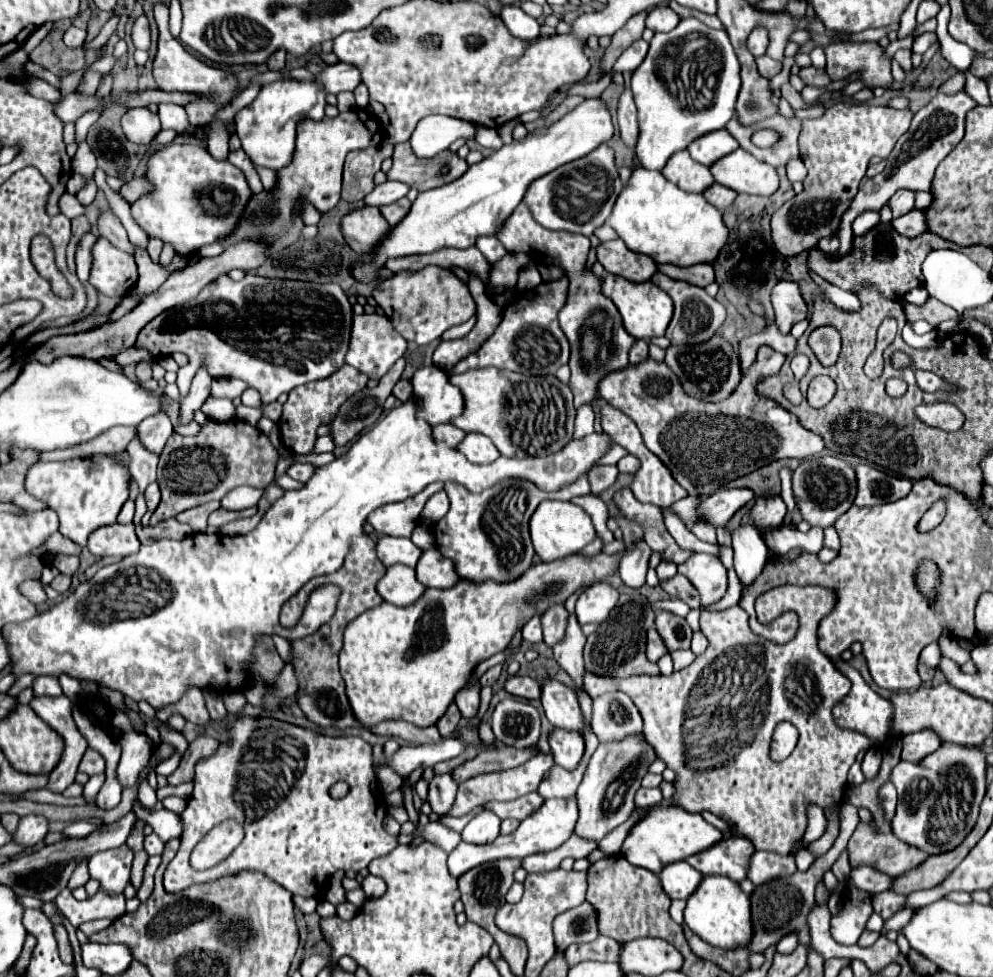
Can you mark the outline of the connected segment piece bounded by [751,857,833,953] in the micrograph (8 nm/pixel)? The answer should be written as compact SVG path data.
M821 857L817 859L809 871L793 873L791 877L779 877L773 881L767 881L765 885L757 887L755 893L751 895L751 911L753 911L753 921L755 921L755 941L751 943L751 951L765 951L769 945L777 943L779 937L799 931L799 941L811 941L809 931L807 931L807 913L811 911L815 903L815 887L823 879L823 873L831 869L833 859Z

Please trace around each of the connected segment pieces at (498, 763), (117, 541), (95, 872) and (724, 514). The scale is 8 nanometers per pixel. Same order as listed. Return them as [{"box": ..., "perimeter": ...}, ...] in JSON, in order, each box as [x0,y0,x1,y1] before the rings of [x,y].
[{"box":[453,747,539,783],"perimeter":[[[539,747],[487,749],[487,751],[481,751],[475,759],[459,765],[453,771],[453,777],[455,777],[457,783],[463,783],[463,781],[471,779],[473,775],[481,775],[481,773],[489,773],[489,771],[501,771],[501,769],[509,769],[509,767],[519,767],[521,763],[535,757],[537,753],[539,753]]]},{"box":[87,523,141,557],"perimeter":[[[113,523],[95,529],[87,541],[87,549],[95,557],[127,557],[137,553],[141,547],[135,527],[133,525],[123,525],[123,523]]]},{"box":[89,845,133,895],"perimeter":[[[127,845],[97,851],[89,859],[89,875],[91,879],[99,881],[99,889],[111,895],[119,895],[131,883],[131,861],[133,853],[127,849]]]},{"box":[701,489,755,527],"perimeter":[[[717,489],[713,495],[707,495],[701,503],[701,517],[707,519],[711,525],[719,527],[725,525],[739,509],[749,505],[755,499],[751,489]]]}]

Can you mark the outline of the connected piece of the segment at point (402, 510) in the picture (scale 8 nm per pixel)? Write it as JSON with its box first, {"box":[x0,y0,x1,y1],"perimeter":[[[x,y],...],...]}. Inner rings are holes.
{"box":[367,485,443,537],"perimeter":[[[427,485],[421,493],[415,497],[401,501],[401,503],[389,503],[379,507],[377,511],[369,513],[367,523],[373,525],[373,529],[381,535],[393,535],[393,537],[411,537],[411,531],[417,525],[419,513],[425,505],[425,501],[435,493],[443,489],[443,485]]]}

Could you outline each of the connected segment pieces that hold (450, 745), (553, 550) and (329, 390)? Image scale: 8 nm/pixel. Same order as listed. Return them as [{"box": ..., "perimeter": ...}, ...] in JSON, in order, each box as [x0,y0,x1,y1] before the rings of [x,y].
[{"box":[373,737,463,777],"perimeter":[[[449,737],[439,745],[403,745],[391,757],[385,755],[385,747],[381,743],[375,743],[373,745],[373,769],[379,769],[379,765],[385,765],[389,769],[395,769],[397,775],[405,777],[413,769],[431,767],[439,761],[457,757],[457,753],[463,753],[463,743],[455,737]]]},{"box":[531,501,595,561],"perimeter":[[[543,501],[543,505],[539,505],[539,509],[533,513],[531,517],[531,539],[533,539],[533,547],[535,553],[545,561],[555,561],[555,559],[563,559],[569,555],[579,553],[585,545],[589,545],[595,539],[595,527],[591,517],[585,513],[583,507],[571,503],[571,501]]]},{"box":[277,365,369,453],"perimeter":[[[343,365],[341,369],[337,369],[335,373],[331,373],[325,379],[311,381],[311,383],[305,383],[305,385],[291,389],[289,399],[283,405],[283,413],[277,421],[283,445],[289,447],[293,453],[311,453],[315,449],[317,429],[321,425],[331,423],[337,417],[337,411],[343,405],[343,401],[347,397],[351,397],[353,393],[361,391],[367,385],[367,381],[369,379],[363,377],[363,373],[359,373],[357,369],[351,369],[349,365]]]}]

